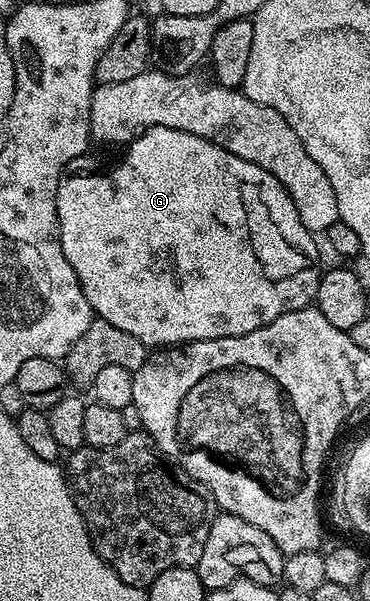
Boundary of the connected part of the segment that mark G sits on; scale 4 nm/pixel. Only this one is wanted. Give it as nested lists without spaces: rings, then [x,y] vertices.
[[[152,126],[137,135],[124,150],[125,155],[114,170],[109,170],[106,174],[88,174],[85,170],[78,174],[66,173],[59,180],[57,189],[57,231],[61,234],[63,256],[67,256],[67,264],[75,268],[75,276],[96,317],[107,324],[115,324],[115,328],[123,328],[123,332],[131,332],[131,336],[135,336],[135,340],[139,340],[147,348],[168,348],[182,342],[243,336],[247,332],[255,332],[255,328],[271,324],[271,320],[279,320],[279,316],[287,312],[302,310],[316,299],[323,273],[322,267],[317,267],[318,239],[310,234],[303,220],[299,220],[297,205],[281,187],[279,180],[271,176],[271,172],[259,168],[259,164],[239,160],[239,156],[191,132],[162,126]]]

